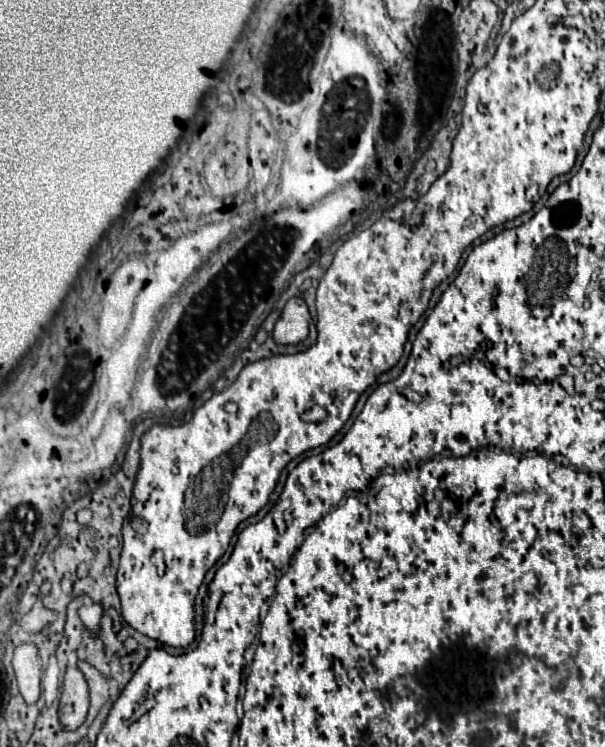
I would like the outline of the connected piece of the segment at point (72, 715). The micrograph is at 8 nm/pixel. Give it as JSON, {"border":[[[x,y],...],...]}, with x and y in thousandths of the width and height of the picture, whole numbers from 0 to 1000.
{"border":[[[112,893],[99,933],[99,968],[106,976],[122,979],[129,976],[145,954],[145,914],[139,904],[126,893]]]}

